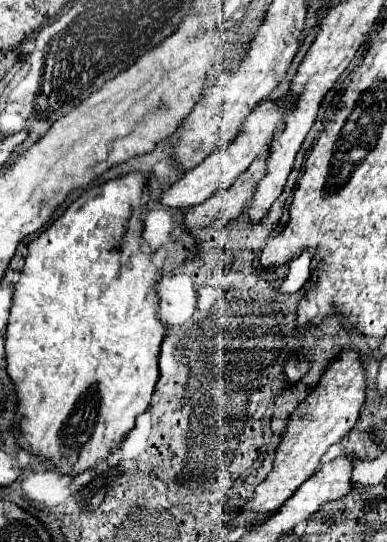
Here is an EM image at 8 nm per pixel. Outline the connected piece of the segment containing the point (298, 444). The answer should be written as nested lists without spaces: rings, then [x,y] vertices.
[[[352,350],[350,354],[342,354],[342,358],[336,358],[330,364],[330,370],[326,370],[322,382],[314,388],[314,394],[310,394],[310,398],[302,402],[302,406],[298,406],[298,410],[294,410],[294,414],[290,416],[290,426],[286,428],[286,434],[278,446],[274,470],[270,472],[266,482],[262,482],[254,490],[254,498],[246,504],[246,508],[240,514],[232,516],[234,526],[254,526],[256,520],[266,520],[278,510],[278,506],[282,506],[282,502],[290,498],[290,494],[294,494],[300,484],[304,484],[316,472],[316,466],[326,450],[342,436],[346,436],[356,424],[366,396],[364,386],[364,366],[358,354],[354,354]]]

